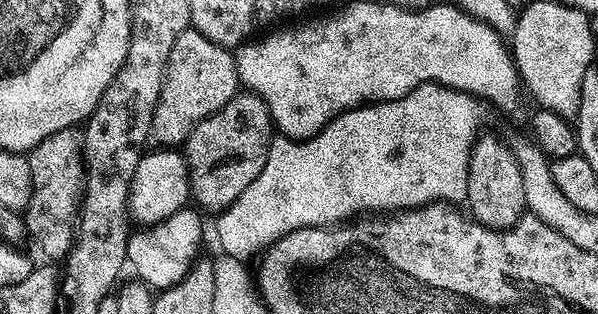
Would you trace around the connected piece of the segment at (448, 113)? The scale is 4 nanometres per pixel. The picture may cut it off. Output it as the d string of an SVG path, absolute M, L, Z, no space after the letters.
M424 83L422 87L414 87L406 90L403 97L392 99L386 103L371 103L367 107L356 107L353 111L344 111L339 117L335 117L317 135L310 139L287 139L284 137L274 138L269 144L267 153L267 165L263 165L263 173L239 193L239 197L224 211L216 216L217 219L217 243L222 247L221 251L226 256L237 258L242 261L248 260L252 251L260 252L275 241L282 239L287 233L291 233L300 227L324 227L337 225L342 221L352 220L362 213L384 213L386 211L406 211L408 207L422 207L425 203L451 203L454 205L464 204L467 200L467 169L473 143L477 140L481 123L482 100L473 95L467 95L462 91L455 91L450 87L440 87L437 83Z

